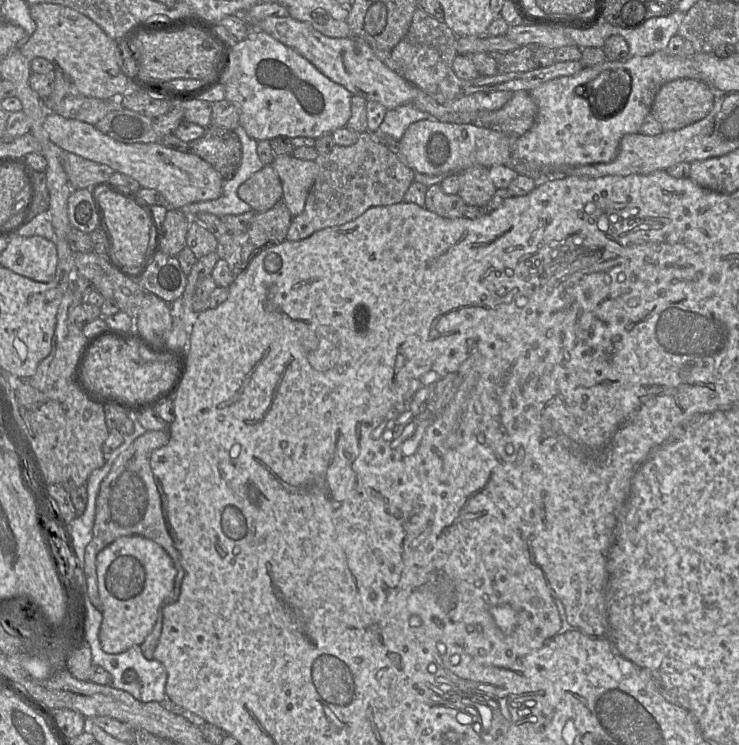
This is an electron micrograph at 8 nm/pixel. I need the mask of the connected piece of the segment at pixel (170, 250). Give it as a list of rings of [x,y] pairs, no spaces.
[[[168,209],[160,229],[160,251],[177,257],[187,246],[187,233],[192,218],[180,209]]]

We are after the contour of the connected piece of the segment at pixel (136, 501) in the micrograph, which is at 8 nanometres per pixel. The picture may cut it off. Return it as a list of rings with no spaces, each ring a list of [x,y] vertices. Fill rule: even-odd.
[[[146,430],[137,437],[132,444],[122,452],[110,469],[108,475],[102,480],[96,499],[93,537],[85,549],[85,577],[88,595],[92,604],[102,612],[102,602],[99,596],[96,557],[106,546],[122,536],[140,535],[153,540],[164,548],[172,558],[177,574],[172,594],[161,604],[157,620],[152,631],[140,645],[142,653],[147,660],[154,659],[154,650],[158,644],[163,626],[164,605],[176,602],[180,595],[181,584],[184,578],[184,569],[180,562],[180,553],[175,548],[173,539],[166,526],[161,506],[161,497],[157,489],[154,475],[150,466],[151,453],[165,446],[170,439],[167,430]]]

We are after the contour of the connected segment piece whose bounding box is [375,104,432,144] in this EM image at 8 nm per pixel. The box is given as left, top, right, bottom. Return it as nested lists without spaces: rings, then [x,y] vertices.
[[[412,104],[400,105],[387,111],[382,124],[375,132],[383,134],[393,144],[397,144],[411,124],[429,118],[432,118],[430,114]]]

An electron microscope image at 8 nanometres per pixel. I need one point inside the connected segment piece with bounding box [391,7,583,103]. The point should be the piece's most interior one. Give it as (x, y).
(424, 57)

